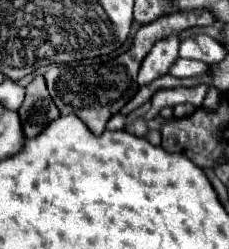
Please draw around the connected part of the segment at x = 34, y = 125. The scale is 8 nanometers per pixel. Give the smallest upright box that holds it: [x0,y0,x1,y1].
[18,75,60,139]

